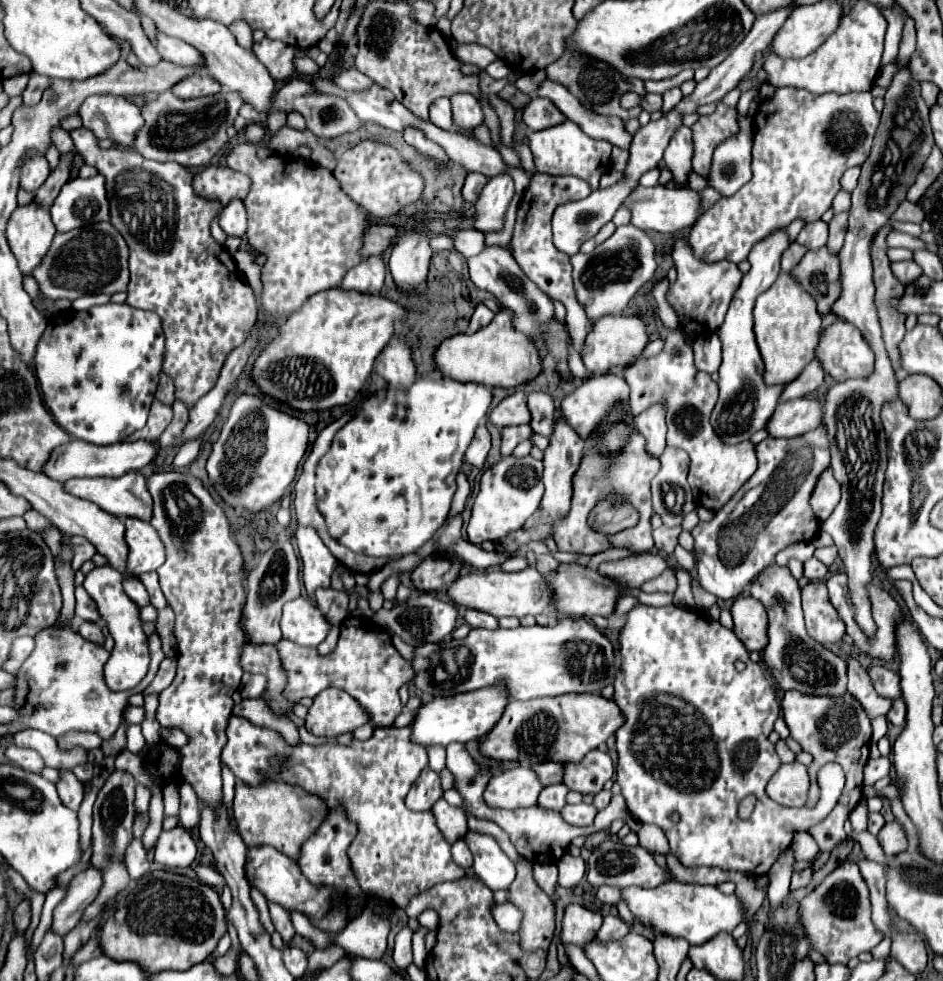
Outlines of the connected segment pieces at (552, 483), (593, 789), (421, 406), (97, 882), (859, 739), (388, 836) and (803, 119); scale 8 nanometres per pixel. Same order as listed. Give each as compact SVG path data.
M557 423L555 425L555 431L551 435L551 445L545 449L545 457L543 457L543 463L545 463L545 473L543 473L543 483L545 483L545 493L543 493L543 499L541 499L541 505L539 505L539 511L541 511L541 519L537 523L537 527L531 527L531 529L521 529L521 531L515 531L513 535L507 535L505 539L501 539L501 543L495 543L495 547L499 551L509 551L509 553L515 553L521 545L529 543L529 541L543 541L545 537L549 537L553 533L553 523L557 523L559 519L563 519L571 507L571 495L573 495L573 487L571 487L571 481L573 481L573 475L575 471L579 469L579 463L581 463L581 457L585 453L585 441L577 435L577 431L573 431L567 423Z
M595 749L595 751L589 751L589 755L585 755L585 759L581 759L579 763L565 765L563 783L571 791L579 791L583 795L599 793L605 781L613 777L613 773L615 773L615 767L613 767L611 757Z
M419 377L409 389L385 389L371 395L359 413L335 435L331 451L317 467L317 505L327 521L329 535L355 553L393 557L417 551L433 537L449 515L455 493L455 475L481 419L485 419L493 393L481 383L459 383L449 377Z
M89 867L85 871L79 871L69 887L61 903L53 911L53 931L59 935L67 935L83 917L83 911L93 899L97 897L97 891L101 889L101 871L95 867Z
M785 691L781 699L781 715L789 727L791 737L801 745L803 751L813 755L813 763L807 767L809 771L809 795L807 795L807 807L813 807L819 799L819 787L817 787L817 771L821 765L829 761L837 761L847 777L845 791L831 811L829 817L825 817L821 823L811 827L807 833L817 841L821 851L833 851L837 843L847 839L847 833L843 829L843 823L847 821L851 809L861 801L861 789L863 789L863 765L865 765L865 745L871 739L871 719L867 711L861 707L861 703L845 691L841 699L833 697L821 697L821 695L805 695L799 691Z
M231 715L221 761L247 785L255 785L257 767L261 773L259 779L299 785L321 797L329 807L343 803L349 819L359 825L359 835L347 851L359 887L367 897L379 897L403 909L417 893L437 883L465 877L465 869L453 863L451 843L443 839L433 813L415 813L405 805L411 783L427 765L427 751L411 743L409 735L411 727L379 727L371 739L353 741L351 745L325 743L319 747L289 747L279 733Z
M793 87L777 89L753 119L753 179L733 197L719 199L689 231L687 239L697 259L741 263L757 241L793 219L821 219L839 193L843 173L869 157L879 119L871 93L815 95Z

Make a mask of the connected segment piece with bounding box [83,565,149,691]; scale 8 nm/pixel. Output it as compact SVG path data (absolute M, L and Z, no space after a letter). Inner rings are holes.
M109 565L95 567L91 573L85 577L85 591L93 597L97 603L97 609L101 613L101 619L105 621L111 637L115 639L115 649L105 665L105 681L111 691L125 691L133 689L145 675L149 667L149 651L147 651L147 637L141 629L141 619L139 619L139 607L125 595L123 591L123 575Z

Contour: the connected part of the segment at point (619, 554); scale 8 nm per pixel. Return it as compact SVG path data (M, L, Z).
M614 548L593 556L588 564L588 567L597 570L599 564L607 560L618 560L634 554L628 549Z

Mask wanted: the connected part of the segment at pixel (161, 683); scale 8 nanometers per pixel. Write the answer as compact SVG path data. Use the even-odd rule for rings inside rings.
M175 657L163 659L161 665L159 665L159 671L157 671L157 675L153 679L153 683L145 689L145 693L161 693L165 687L169 687L173 677L175 677L175 665L177 665Z

